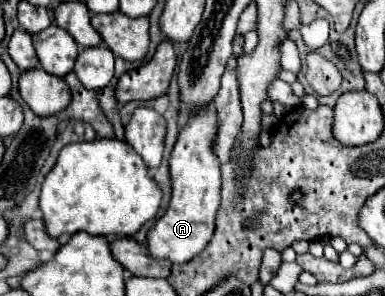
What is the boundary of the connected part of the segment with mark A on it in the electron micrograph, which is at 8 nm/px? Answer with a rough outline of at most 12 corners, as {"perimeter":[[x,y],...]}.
{"perimeter":[[213,104],[169,158],[171,202],[147,254],[171,264],[211,240],[221,200]]}

